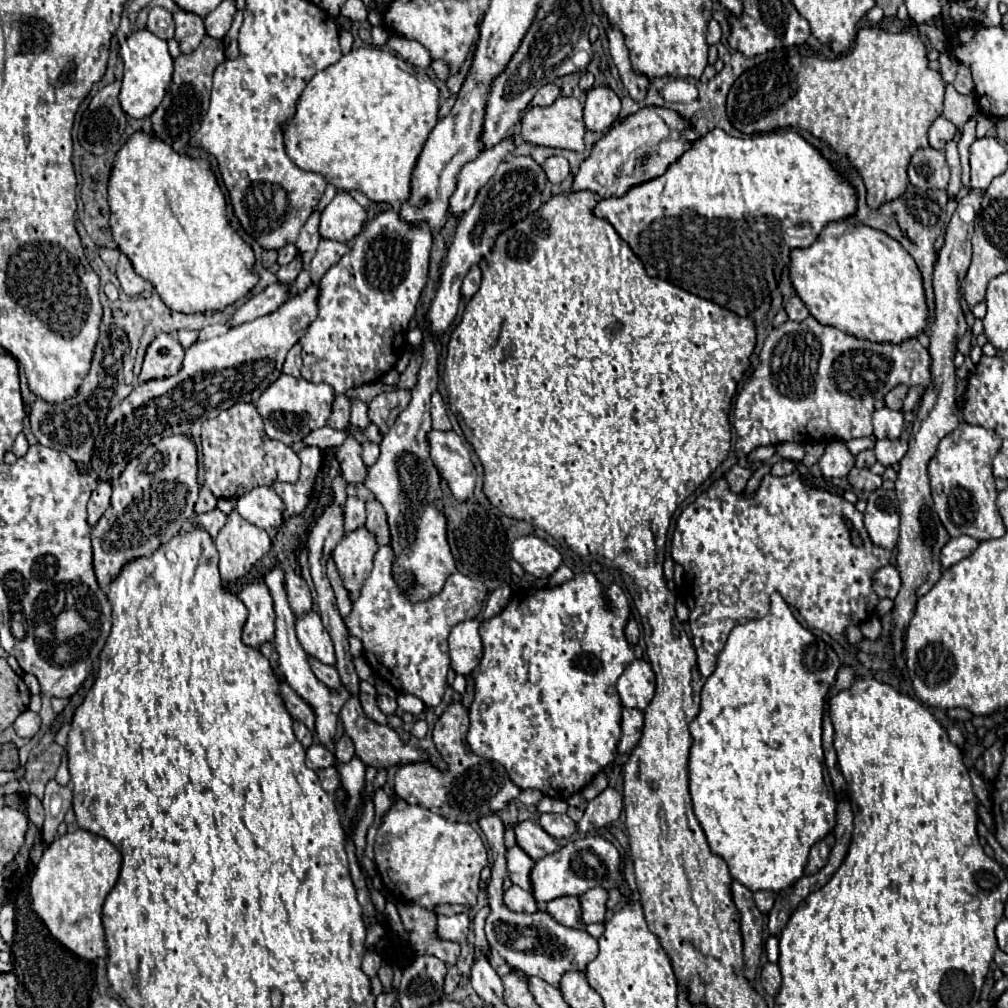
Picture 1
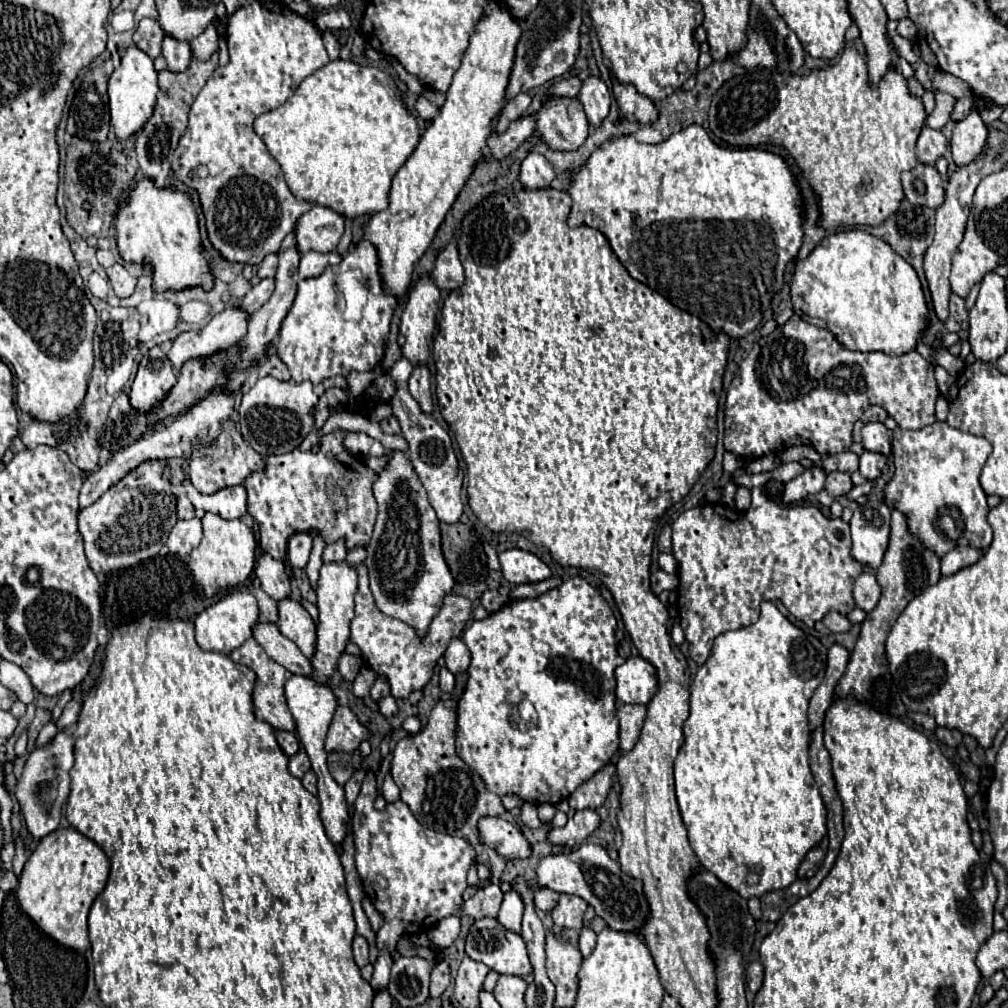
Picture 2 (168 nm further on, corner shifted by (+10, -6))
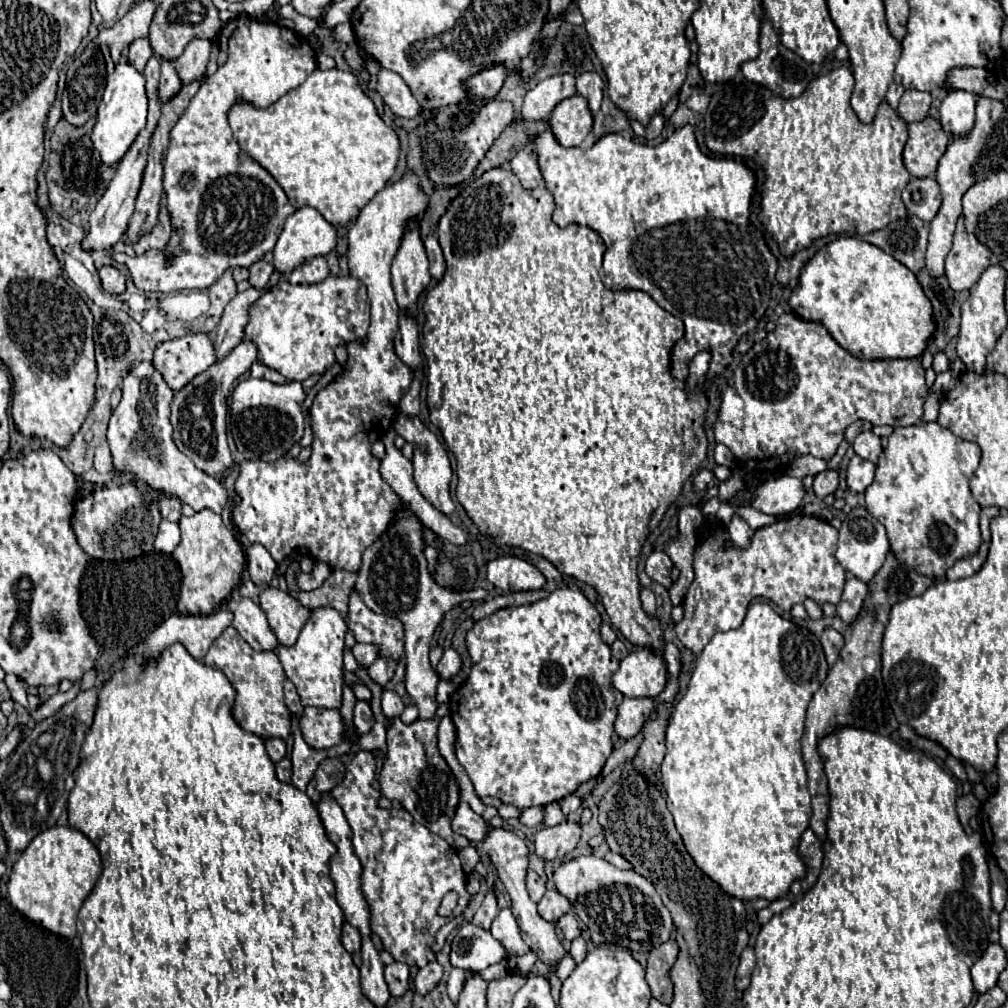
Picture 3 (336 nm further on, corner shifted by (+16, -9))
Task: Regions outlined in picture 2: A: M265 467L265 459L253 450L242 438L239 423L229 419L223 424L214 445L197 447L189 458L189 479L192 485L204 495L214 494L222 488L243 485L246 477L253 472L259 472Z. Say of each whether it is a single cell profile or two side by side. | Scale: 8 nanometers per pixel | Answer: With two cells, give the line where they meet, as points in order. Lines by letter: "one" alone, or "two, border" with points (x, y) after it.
A: one

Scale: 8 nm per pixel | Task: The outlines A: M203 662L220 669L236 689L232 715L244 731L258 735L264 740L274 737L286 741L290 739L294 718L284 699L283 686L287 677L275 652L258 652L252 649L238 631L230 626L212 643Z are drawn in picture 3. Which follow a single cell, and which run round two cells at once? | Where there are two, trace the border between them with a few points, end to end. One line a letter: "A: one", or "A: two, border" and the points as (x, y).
A: one

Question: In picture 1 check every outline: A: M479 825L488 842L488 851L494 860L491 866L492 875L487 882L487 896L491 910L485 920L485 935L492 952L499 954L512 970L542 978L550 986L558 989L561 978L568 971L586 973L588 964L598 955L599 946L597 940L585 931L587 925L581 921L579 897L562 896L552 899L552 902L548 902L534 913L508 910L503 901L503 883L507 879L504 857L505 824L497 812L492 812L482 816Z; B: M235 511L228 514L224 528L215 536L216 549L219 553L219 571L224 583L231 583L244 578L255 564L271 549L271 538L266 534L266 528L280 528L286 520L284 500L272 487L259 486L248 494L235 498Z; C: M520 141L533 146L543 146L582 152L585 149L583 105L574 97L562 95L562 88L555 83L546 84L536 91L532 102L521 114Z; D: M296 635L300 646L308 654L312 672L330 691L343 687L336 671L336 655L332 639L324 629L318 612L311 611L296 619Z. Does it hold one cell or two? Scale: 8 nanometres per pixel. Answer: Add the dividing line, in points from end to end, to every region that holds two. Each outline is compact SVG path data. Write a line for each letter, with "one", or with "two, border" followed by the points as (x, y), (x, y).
A: two, border (543, 908), (564, 925), (584, 930)
B: two, border (235, 511), (254, 525), (264, 529)
C: two, border (561, 95), (550, 105), (528, 105)
D: two, border (309, 657), (315, 657), (328, 665), (334, 666)

